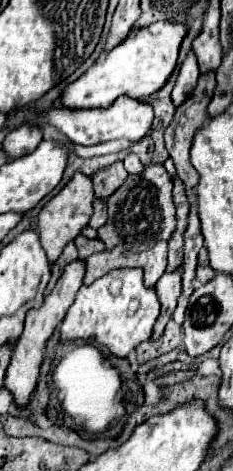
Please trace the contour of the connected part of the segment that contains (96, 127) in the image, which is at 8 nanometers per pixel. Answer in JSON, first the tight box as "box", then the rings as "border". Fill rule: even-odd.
{"box":[41,95,153,145],"border":[[[121,95],[121,99],[115,99],[115,103],[111,103],[111,107],[93,107],[83,111],[71,111],[67,107],[49,109],[49,113],[43,113],[41,117],[61,129],[71,139],[71,143],[97,145],[113,139],[143,139],[143,135],[147,135],[147,129],[151,129],[153,123],[153,107],[141,99],[129,99],[127,95]]]}

